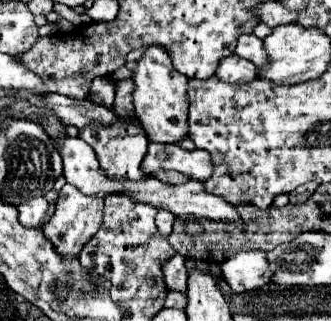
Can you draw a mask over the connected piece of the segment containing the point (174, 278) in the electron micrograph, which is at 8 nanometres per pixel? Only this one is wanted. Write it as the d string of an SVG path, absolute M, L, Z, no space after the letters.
M172 255L162 263L162 275L164 283L172 291L186 291L186 267L184 267L184 257L182 255Z

